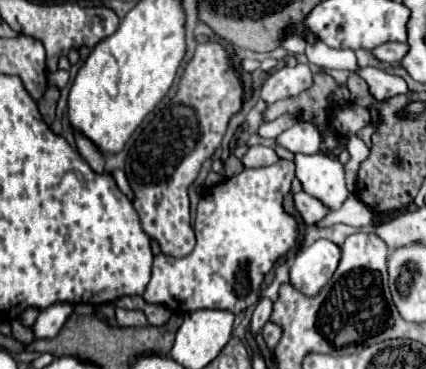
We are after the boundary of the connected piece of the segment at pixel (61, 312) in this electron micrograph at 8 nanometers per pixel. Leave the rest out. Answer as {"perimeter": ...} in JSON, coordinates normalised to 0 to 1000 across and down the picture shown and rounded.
{"perimeter":[[[124,824],[106,840],[92,846],[92,862],[77,883],[82,916],[124,916],[138,905],[138,894],[148,889],[148,878],[157,873],[157,862],[167,856],[171,829],[167,824]]]}

